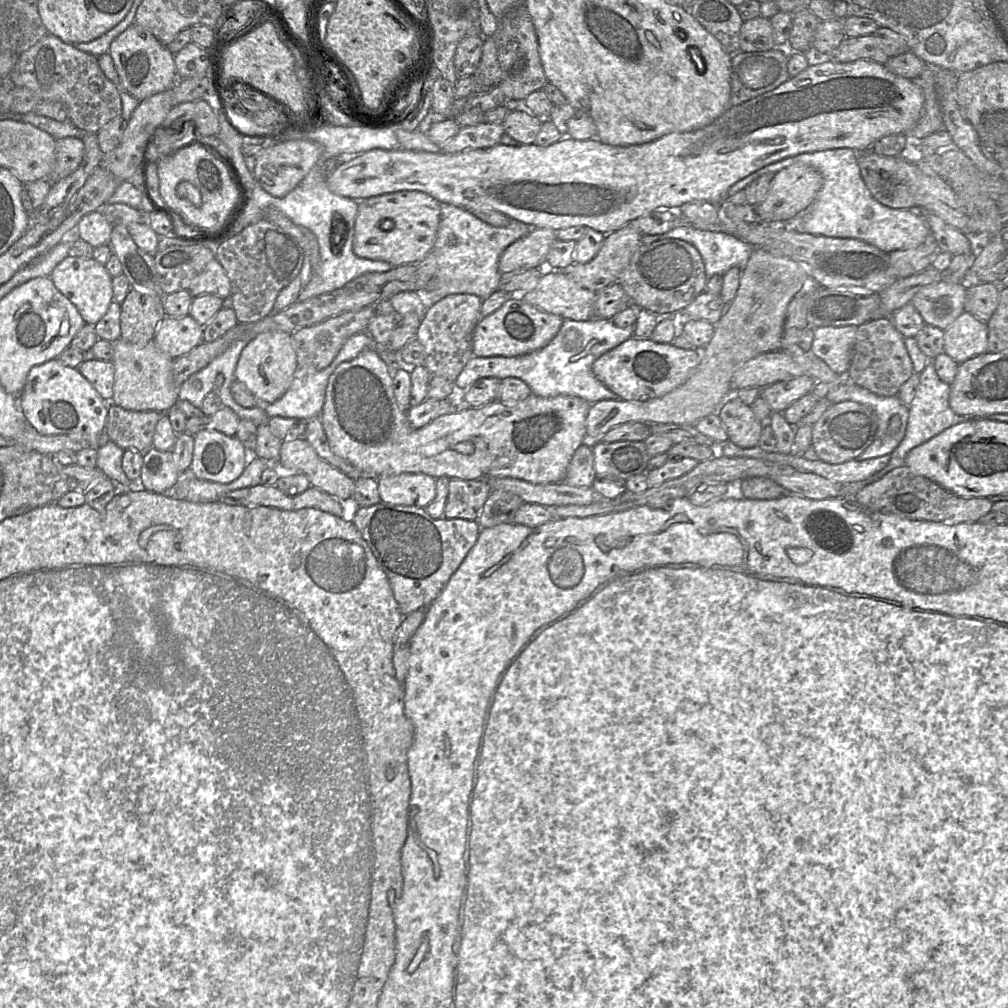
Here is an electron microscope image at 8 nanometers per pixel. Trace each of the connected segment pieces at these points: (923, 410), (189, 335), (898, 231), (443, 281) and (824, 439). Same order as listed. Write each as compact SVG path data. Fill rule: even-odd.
M928 359L924 370L919 375L919 384L916 394L909 407L909 419L906 434L896 449L890 454L888 464L871 477L854 483L844 484L841 488L841 498L853 498L854 495L866 485L882 478L889 471L903 466L908 453L918 445L928 441L945 429L956 425L964 420L976 419L973 417L962 417L952 411L949 405L950 385L943 382L937 375L934 367L934 359Z
M190 315L166 316L160 322L153 341L162 352L175 359L203 341L203 328Z
M836 148L784 158L764 166L749 177L732 185L727 196L733 196L746 188L752 181L767 173L780 170L797 163L816 169L823 177L823 185L813 202L788 222L788 230L834 238L851 238L864 241L889 253L907 250L921 245L931 233L929 225L920 211L892 209L874 199L866 187L858 165L859 153L849 148Z
M441 203L441 219L433 248L437 253L438 269L435 276L439 278L439 287L421 292L425 307L454 294L472 294L482 300L489 297L497 290L502 277L498 268L501 254L530 229L527 224L515 220L510 220L505 227L495 227L464 208Z
M853 401L831 404L812 426L811 445L821 461L840 464L862 454L874 441L877 428L878 418L871 407Z

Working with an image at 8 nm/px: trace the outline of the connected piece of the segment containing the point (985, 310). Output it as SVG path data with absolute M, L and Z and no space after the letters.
M982 283L967 287L964 311L987 323L999 303L1000 287L997 283Z

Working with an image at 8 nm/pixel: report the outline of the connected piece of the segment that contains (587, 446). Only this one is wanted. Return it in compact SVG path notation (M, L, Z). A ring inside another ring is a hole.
M585 442L574 452L563 483L571 486L592 486L597 475L594 468L592 442Z

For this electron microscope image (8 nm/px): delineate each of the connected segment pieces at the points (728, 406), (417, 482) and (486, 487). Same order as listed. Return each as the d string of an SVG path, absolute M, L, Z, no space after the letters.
M731 396L720 405L717 414L728 435L728 441L741 448L758 445L766 422L760 421L750 406Z
M402 473L378 479L381 502L427 507L436 497L436 478L422 473Z
M450 478L444 517L477 521L492 490L487 479Z

